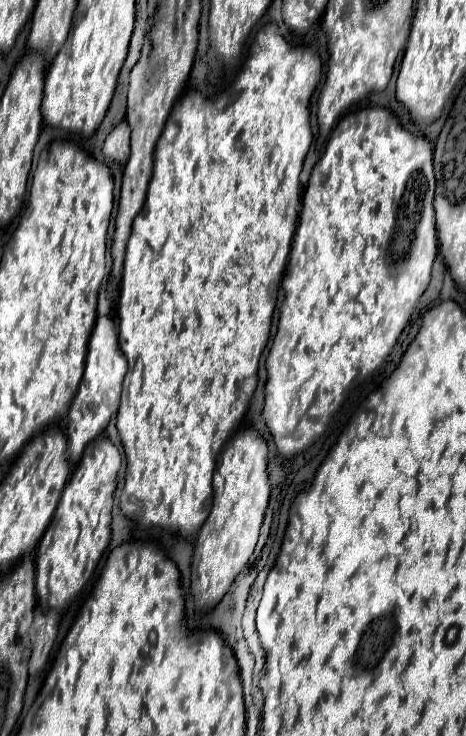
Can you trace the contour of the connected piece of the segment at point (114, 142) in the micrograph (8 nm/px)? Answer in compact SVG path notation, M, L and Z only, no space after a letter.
M120 122L110 134L108 138L104 140L104 146L102 146L102 152L118 162L118 164L126 164L128 162L128 156L130 156L130 128L126 122Z

